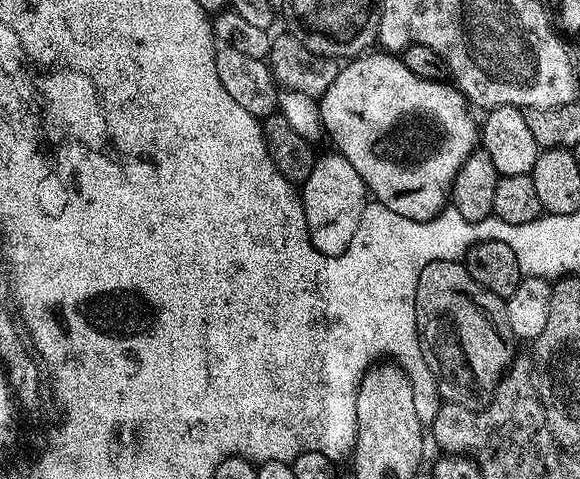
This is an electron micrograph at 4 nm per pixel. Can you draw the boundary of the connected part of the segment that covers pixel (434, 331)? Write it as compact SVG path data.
M435 260L422 270L422 274L418 274L416 333L420 339L422 358L426 358L434 374L441 401L466 406L475 412L485 408L494 398L496 387L518 355L518 341L506 318L505 301L478 286L460 260Z

